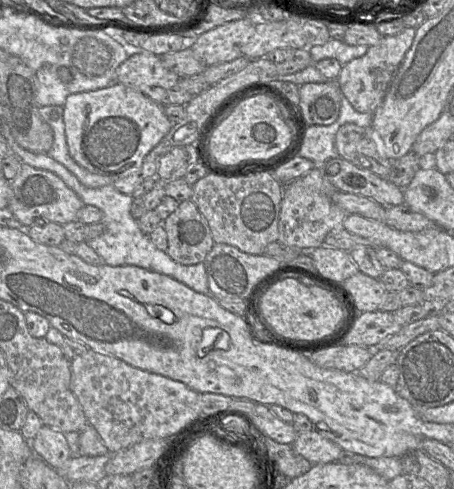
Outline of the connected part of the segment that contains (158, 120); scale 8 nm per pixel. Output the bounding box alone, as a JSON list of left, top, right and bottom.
[63,82,172,179]

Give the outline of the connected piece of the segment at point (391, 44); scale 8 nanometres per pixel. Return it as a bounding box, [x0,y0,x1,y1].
[337,27,416,112]

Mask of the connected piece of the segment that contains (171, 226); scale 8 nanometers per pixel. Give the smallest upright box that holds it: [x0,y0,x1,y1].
[163,200,214,265]

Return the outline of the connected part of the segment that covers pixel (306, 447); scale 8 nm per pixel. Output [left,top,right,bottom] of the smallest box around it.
[292,429,342,464]

